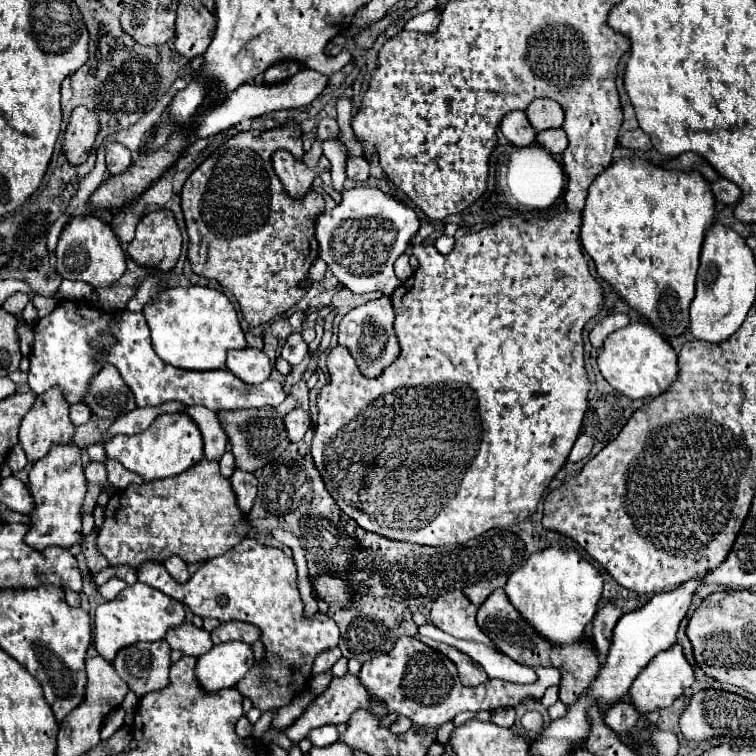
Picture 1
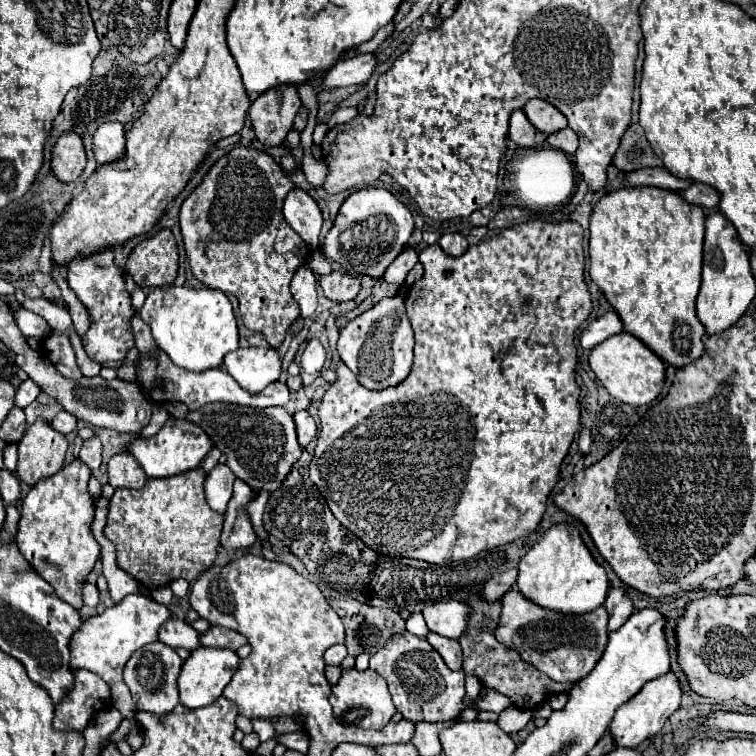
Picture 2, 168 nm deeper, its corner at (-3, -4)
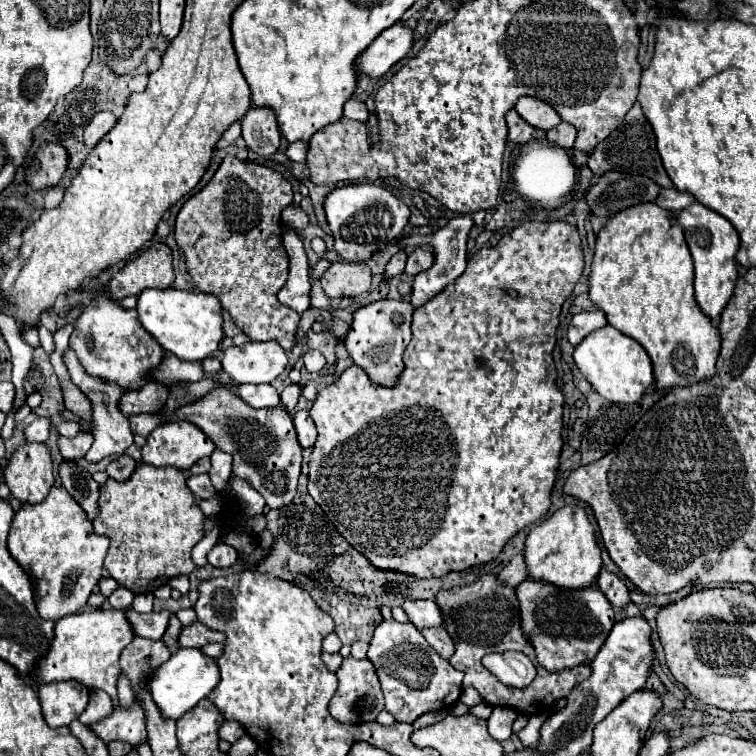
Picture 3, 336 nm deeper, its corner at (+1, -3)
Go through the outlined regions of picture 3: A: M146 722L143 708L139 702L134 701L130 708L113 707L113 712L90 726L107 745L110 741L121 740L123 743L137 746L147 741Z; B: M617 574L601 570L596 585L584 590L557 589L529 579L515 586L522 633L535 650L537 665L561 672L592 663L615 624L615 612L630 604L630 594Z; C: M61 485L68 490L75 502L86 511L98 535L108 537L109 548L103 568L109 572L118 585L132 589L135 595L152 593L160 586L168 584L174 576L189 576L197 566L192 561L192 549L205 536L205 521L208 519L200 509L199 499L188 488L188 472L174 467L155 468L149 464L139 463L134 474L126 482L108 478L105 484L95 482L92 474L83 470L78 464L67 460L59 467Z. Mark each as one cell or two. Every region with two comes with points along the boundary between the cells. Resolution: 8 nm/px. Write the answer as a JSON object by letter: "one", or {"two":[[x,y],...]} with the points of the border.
{"A":"one","B":{"two":[[596,584],[605,598],[615,611]]},"C":{"two":[[100,485],[98,498],[99,514],[92,521]]}}

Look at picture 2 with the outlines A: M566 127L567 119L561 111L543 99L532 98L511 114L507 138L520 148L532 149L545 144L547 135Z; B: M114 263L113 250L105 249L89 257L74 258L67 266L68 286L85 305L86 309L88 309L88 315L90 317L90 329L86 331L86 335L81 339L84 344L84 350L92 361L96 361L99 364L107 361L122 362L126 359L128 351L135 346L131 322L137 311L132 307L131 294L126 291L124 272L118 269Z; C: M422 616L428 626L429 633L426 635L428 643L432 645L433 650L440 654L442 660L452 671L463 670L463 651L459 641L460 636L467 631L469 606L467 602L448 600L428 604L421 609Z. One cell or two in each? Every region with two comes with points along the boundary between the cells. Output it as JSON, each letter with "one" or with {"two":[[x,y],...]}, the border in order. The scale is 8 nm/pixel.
{"A":{"two":[[521,109],[527,119],[546,135]]},"B":"one","C":{"two":[[429,632],[433,631],[456,640]]}}

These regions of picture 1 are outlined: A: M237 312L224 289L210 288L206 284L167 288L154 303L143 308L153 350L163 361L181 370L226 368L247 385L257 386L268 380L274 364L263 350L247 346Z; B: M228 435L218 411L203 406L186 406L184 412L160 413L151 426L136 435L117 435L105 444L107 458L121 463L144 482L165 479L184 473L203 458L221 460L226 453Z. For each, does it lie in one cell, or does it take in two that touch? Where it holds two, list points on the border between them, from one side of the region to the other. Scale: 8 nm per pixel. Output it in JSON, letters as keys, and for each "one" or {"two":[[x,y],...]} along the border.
{"A":{"two":[[247,347],[231,349],[226,354],[226,367]]},"B":{"two":[[184,411],[200,431],[204,457]]}}

